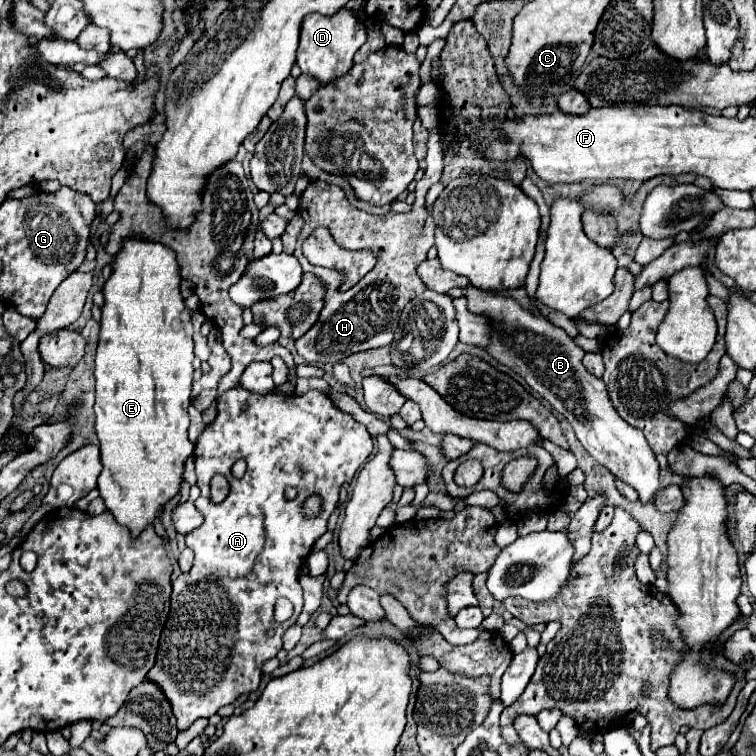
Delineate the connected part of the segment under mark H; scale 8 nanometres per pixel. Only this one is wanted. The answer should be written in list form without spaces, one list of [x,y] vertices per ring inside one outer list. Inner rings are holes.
[[[434,126],[430,130],[428,138],[428,156],[426,156],[426,170],[424,178],[416,184],[416,202],[408,214],[386,214],[386,216],[374,216],[368,212],[362,212],[354,208],[344,190],[336,184],[326,182],[310,182],[308,188],[300,196],[298,214],[304,220],[304,228],[298,234],[294,256],[302,264],[304,272],[314,274],[326,288],[324,294],[324,308],[320,312],[318,322],[296,340],[296,352],[314,366],[324,364],[338,364],[350,354],[388,346],[392,342],[392,332],[396,330],[396,320],[416,294],[424,292],[422,280],[416,276],[416,266],[426,258],[426,252],[430,246],[434,246],[434,222],[432,216],[426,210],[426,192],[432,184],[436,184],[442,176],[442,130]],[[318,226],[326,226],[334,240],[344,248],[370,248],[378,256],[378,266],[374,266],[356,286],[352,286],[346,292],[336,290],[336,276],[338,272],[332,272],[328,268],[312,266],[302,254],[302,242],[304,238]]]

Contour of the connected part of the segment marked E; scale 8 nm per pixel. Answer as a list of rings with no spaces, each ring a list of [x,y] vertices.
[[[128,240],[112,262],[114,272],[104,286],[106,304],[102,308],[100,342],[96,352],[96,434],[100,440],[102,474],[98,478],[100,498],[114,520],[126,526],[132,538],[140,536],[156,518],[162,516],[164,504],[180,492],[186,460],[194,454],[188,440],[188,406],[192,390],[192,324],[180,296],[180,276],[172,250],[156,242]]]

